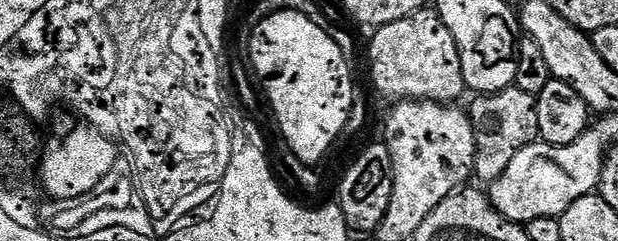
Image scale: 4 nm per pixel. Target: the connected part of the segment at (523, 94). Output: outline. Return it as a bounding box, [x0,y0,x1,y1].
[469,87,539,182]

